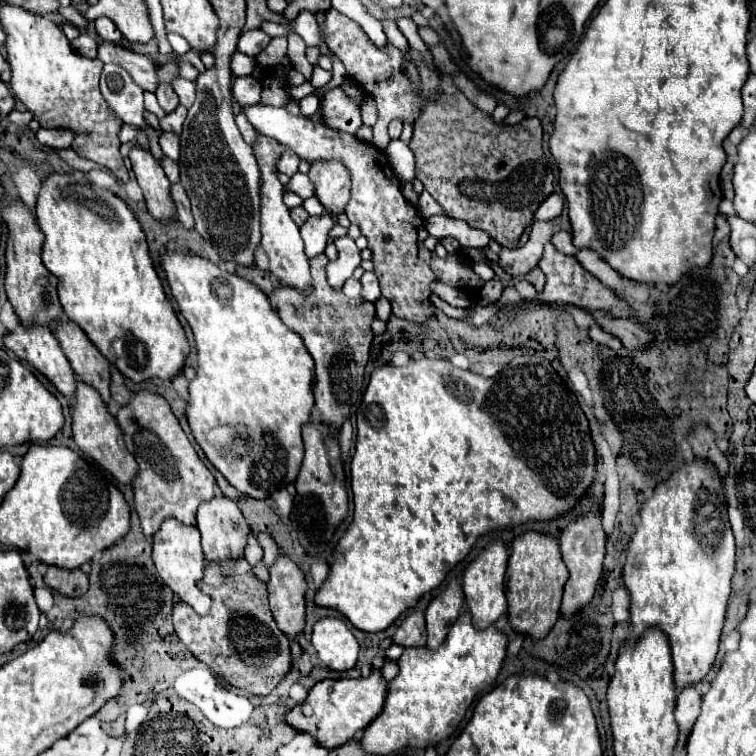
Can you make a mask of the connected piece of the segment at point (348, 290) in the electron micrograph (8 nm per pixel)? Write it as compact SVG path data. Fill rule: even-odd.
M349 278L343 285L342 292L349 298L360 298L361 297L361 283L359 280Z

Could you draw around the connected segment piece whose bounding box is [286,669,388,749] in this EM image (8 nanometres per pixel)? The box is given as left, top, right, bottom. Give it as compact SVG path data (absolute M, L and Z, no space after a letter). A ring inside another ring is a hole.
M372 669L370 677L366 679L360 679L360 677L358 679L338 679L338 681L324 679L310 689L308 699L306 699L306 705L312 707L312 715L306 717L302 711L302 705L296 705L286 715L286 721L294 729L310 733L320 745L334 749L350 741L356 735L356 731L364 729L372 719L376 719L376 715L380 715L384 701L386 701L386 693L388 693L388 681L382 677L380 669Z

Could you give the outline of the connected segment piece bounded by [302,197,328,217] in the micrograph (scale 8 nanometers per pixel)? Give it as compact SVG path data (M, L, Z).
M310 197L310 199L306 199L304 203L302 203L302 207L310 213L310 215L316 215L316 217L322 217L322 215L328 215L326 213L326 209L320 205L320 201L316 199L316 197Z

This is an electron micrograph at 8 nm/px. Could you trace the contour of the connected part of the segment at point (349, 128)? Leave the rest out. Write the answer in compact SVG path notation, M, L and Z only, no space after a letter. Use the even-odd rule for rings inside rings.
M334 87L324 95L322 115L328 127L340 129L344 133L356 133L356 129L362 125L360 103L352 99L342 87Z

